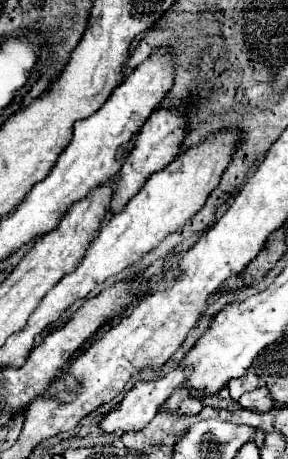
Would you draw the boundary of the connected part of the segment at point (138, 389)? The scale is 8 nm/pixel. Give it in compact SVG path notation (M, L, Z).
M184 365L170 369L168 375L162 379L150 379L150 381L138 381L120 403L118 409L112 409L102 421L100 427L104 431L112 433L124 433L124 431L138 431L144 429L160 405L172 395L176 387L180 387L188 377L192 369L186 369Z

